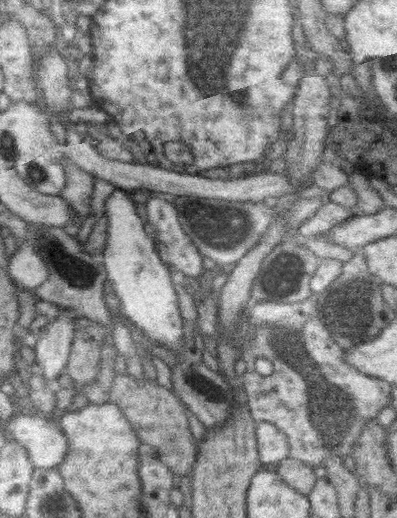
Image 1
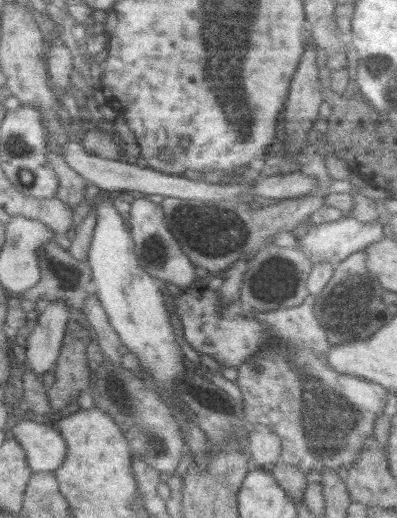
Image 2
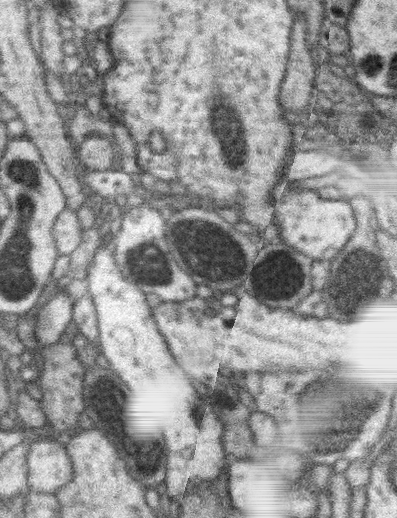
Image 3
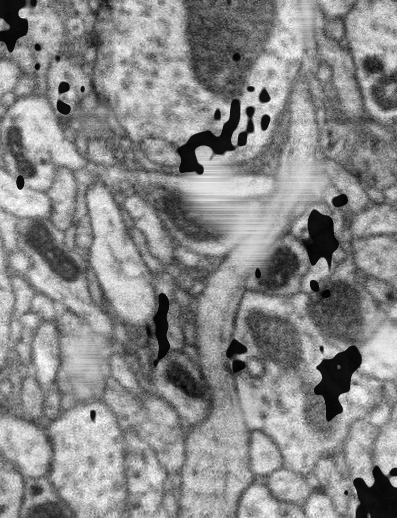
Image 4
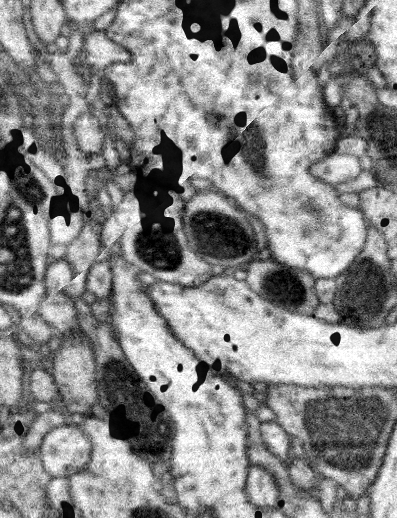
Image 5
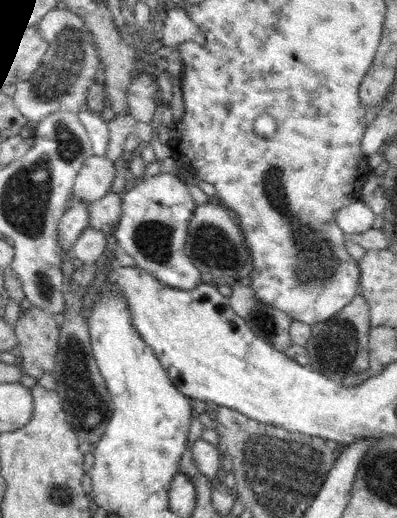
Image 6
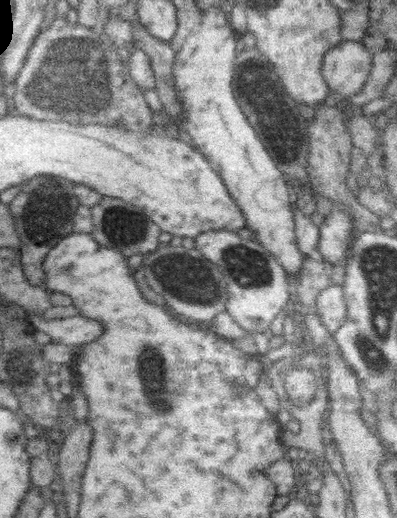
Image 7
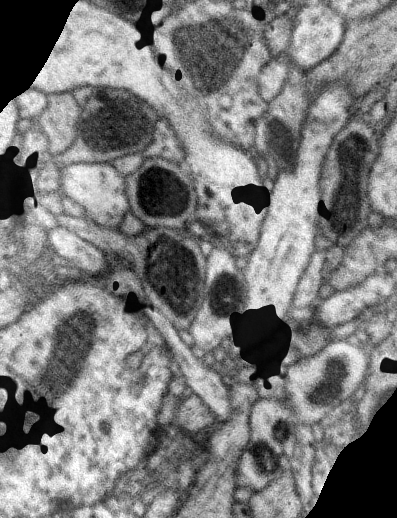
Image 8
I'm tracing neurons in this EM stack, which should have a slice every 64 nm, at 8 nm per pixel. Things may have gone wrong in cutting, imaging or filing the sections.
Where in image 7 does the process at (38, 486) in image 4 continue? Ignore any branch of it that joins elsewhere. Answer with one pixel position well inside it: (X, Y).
(352, 16)

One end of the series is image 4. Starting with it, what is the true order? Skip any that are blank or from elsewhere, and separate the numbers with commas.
4, 1, 2, 8, 3, 7, 5, 6

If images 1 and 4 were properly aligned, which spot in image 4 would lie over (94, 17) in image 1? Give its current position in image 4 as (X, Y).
(98, 14)

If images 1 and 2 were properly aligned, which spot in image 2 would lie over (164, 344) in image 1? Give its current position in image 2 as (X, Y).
(150, 348)

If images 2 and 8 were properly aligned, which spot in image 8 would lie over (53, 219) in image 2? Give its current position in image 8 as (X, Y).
(280, 384)

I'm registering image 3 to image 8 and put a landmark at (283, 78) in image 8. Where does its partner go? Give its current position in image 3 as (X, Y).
(253, 438)

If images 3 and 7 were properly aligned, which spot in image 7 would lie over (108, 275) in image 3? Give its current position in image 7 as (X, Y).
(286, 261)

